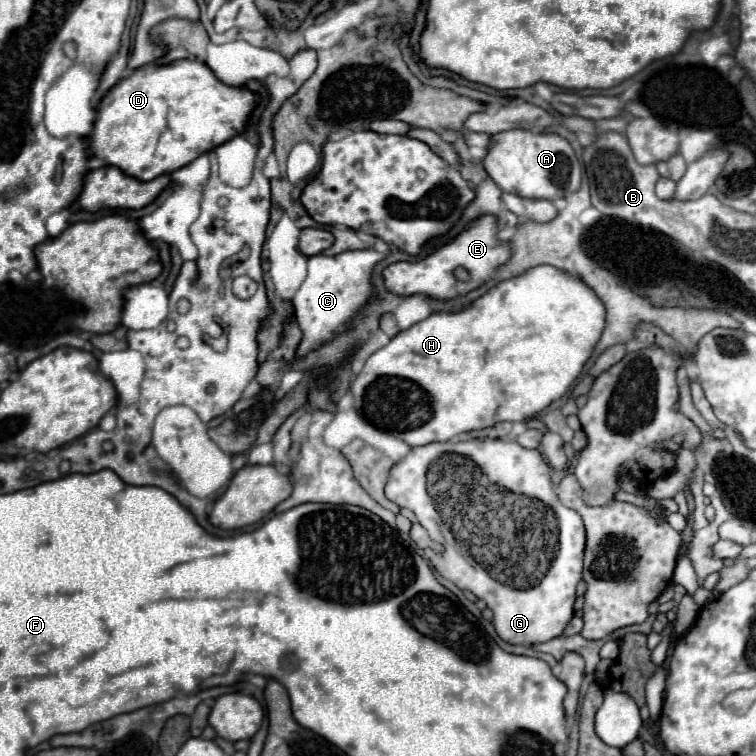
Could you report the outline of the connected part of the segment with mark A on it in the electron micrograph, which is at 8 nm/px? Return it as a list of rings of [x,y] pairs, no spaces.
[[[506,130],[490,138],[488,154],[484,158],[488,176],[504,190],[524,198],[560,198],[580,188],[580,162],[568,144],[558,134],[534,134],[530,130]]]

